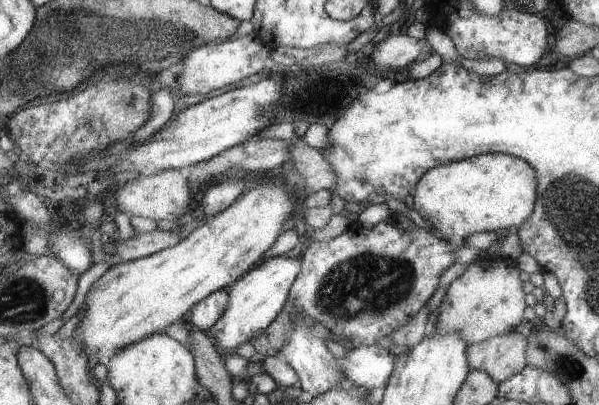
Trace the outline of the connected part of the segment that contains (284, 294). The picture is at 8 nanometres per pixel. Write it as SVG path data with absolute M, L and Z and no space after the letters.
M287 255L275 256L263 260L229 289L230 301L224 317L221 317L210 330L223 354L235 355L241 345L249 343L259 331L269 327L279 317L301 271L301 257L296 259Z

